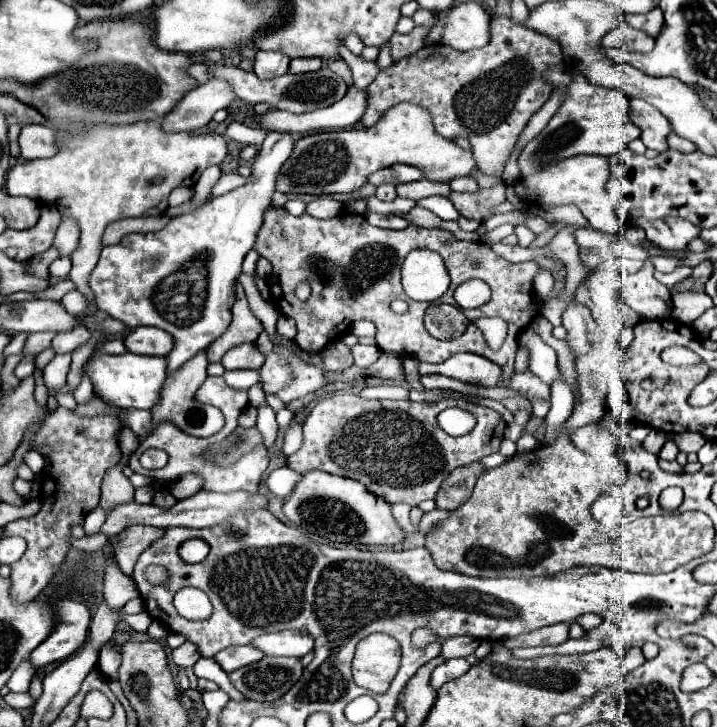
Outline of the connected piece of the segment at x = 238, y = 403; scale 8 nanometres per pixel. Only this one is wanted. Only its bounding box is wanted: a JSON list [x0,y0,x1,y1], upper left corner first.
[196,376,248,436]

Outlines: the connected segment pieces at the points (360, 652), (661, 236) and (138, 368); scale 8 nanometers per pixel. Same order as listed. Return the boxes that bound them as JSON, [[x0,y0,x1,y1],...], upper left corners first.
[[352,634,400,692],[636,220,700,250],[84,352,166,410]]

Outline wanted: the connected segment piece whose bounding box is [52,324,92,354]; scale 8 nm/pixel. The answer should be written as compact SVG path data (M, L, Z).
M80 324L76 326L72 332L62 332L62 334L56 334L56 338L52 340L52 348L56 354L68 354L68 352L74 352L78 346L82 346L84 342L90 340L90 330Z

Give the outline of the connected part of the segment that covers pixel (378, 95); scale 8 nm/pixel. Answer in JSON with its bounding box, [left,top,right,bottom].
[362,16,562,176]

